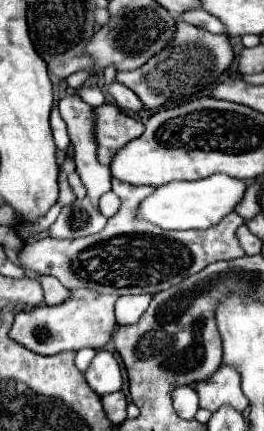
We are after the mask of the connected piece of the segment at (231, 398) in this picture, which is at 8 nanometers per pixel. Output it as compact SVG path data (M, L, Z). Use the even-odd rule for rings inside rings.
M220 366L214 376L196 384L200 396L200 408L216 412L220 406L228 404L238 412L244 412L248 400L240 388L240 374L230 366Z

